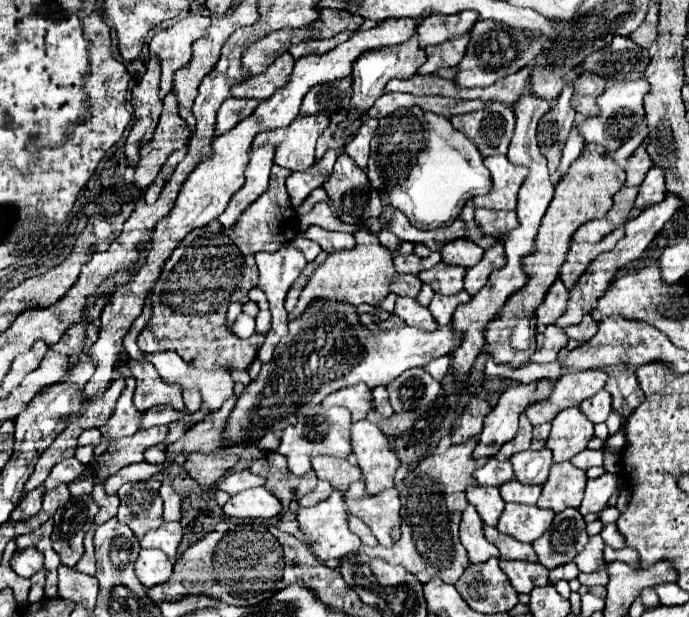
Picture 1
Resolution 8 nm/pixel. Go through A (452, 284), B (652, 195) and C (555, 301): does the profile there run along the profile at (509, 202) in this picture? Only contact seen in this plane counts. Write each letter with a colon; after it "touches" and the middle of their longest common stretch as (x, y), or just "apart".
A: apart
B: apart
C: apart

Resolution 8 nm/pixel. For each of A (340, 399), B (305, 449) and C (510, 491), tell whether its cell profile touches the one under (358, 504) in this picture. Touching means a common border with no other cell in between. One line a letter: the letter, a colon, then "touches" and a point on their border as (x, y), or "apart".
A: apart
B: apart
C: apart

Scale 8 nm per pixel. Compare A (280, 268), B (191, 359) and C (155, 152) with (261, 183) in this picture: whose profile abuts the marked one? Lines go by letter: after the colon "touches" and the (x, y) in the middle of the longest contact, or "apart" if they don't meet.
A: apart
B: touches (250, 205)
C: apart

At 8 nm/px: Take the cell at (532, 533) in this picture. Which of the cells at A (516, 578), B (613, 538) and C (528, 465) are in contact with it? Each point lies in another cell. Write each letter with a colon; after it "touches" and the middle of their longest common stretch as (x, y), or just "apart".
A: apart
B: apart
C: apart

